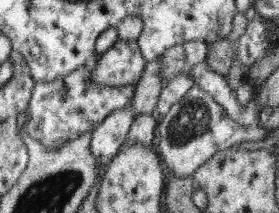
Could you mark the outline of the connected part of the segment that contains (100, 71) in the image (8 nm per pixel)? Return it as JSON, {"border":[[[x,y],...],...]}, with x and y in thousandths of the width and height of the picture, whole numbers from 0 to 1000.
{"border":[[[416,192],[401,225],[391,225],[373,254],[348,263],[348,305],[326,324],[319,376],[326,376],[333,394],[348,394],[348,404],[355,404],[355,394],[376,404],[455,404],[495,394],[527,296],[505,258],[495,207],[498,192]]]}

